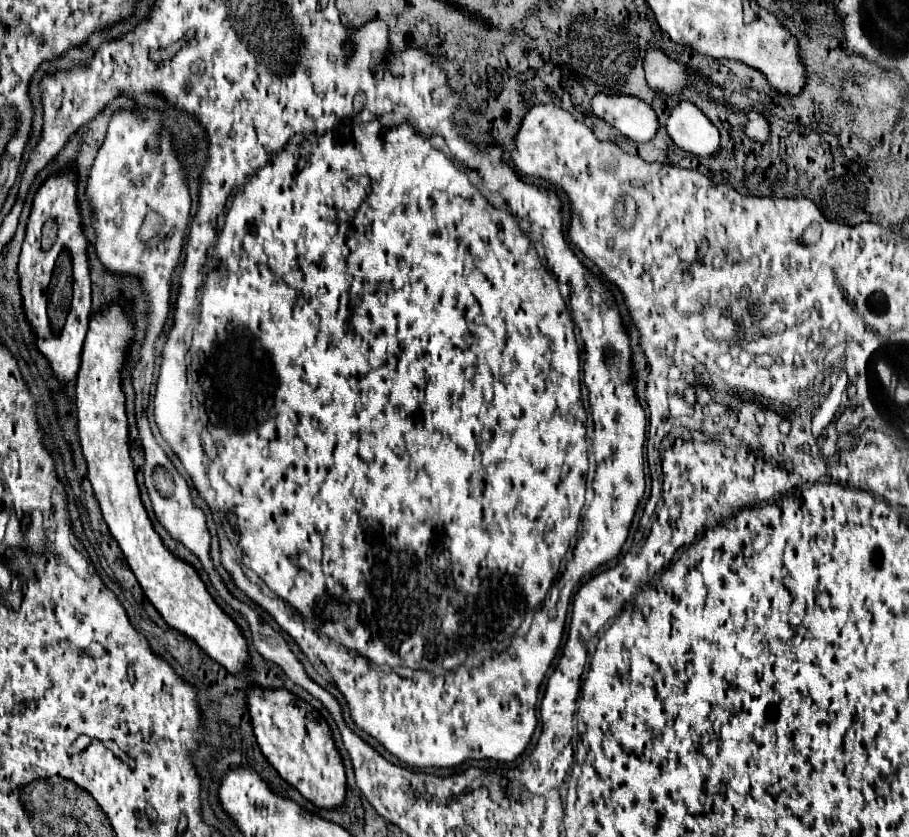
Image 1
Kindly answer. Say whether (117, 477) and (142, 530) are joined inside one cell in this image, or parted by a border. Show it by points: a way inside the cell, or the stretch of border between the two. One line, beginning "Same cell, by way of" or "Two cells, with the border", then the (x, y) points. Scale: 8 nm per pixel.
Same cell, by way of (132, 503)

